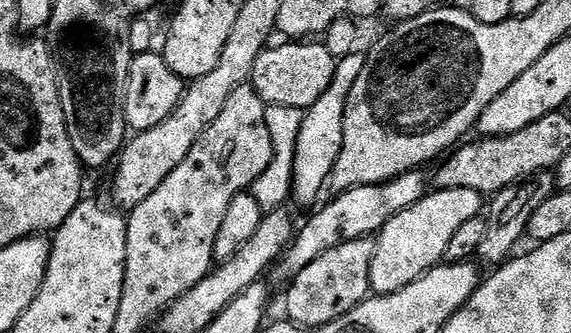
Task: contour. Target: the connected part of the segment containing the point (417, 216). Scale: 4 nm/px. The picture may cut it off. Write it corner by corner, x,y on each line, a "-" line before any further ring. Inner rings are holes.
470,188
433,189
410,208
395,214
375,239
376,251
370,264
371,293
379,296
405,290
411,282
441,265
458,228
466,220
481,217
485,206
485,195

